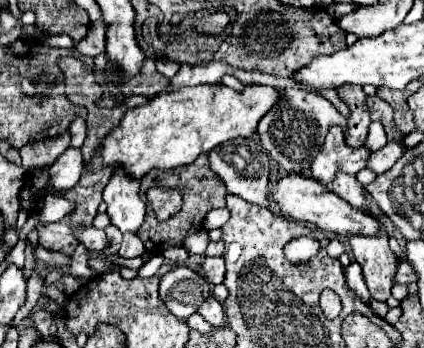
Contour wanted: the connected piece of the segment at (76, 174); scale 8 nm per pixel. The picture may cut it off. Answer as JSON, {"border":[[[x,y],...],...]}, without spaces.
{"border":[[[68,149],[56,159],[54,165],[48,167],[50,185],[54,187],[56,193],[64,193],[78,183],[82,169],[84,169],[84,159],[80,149]]]}

